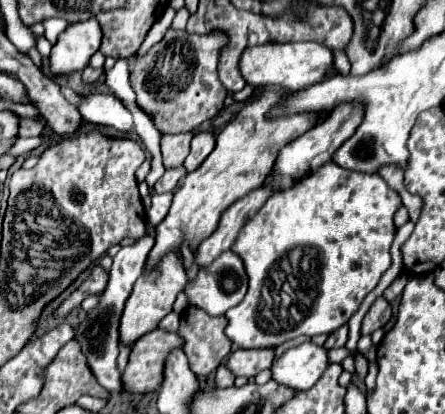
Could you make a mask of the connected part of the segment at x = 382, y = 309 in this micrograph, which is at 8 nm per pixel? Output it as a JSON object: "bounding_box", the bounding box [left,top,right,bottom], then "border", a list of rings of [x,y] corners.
{"bounding_box":[362,296,392,334],"border":[[[384,296],[376,298],[376,302],[370,306],[368,314],[364,316],[362,334],[372,334],[374,330],[382,328],[390,318],[392,318],[392,304]]]}

